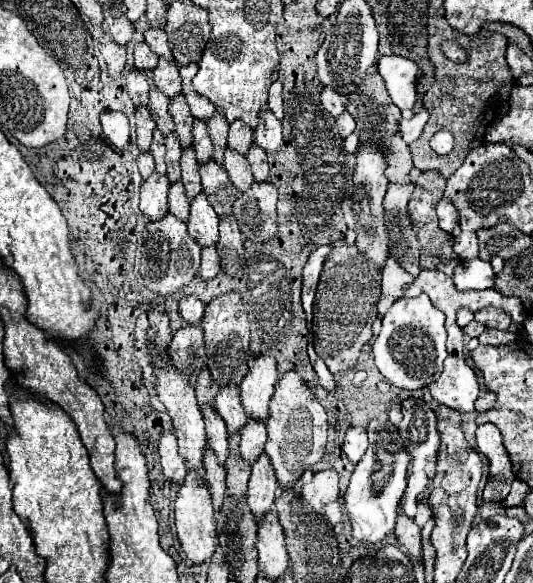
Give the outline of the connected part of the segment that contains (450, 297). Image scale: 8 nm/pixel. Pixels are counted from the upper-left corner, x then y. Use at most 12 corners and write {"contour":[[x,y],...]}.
{"contour":[[424,270],[404,292],[426,290],[446,314],[446,330],[456,334],[456,312],[470,292],[454,290],[440,270]]}

